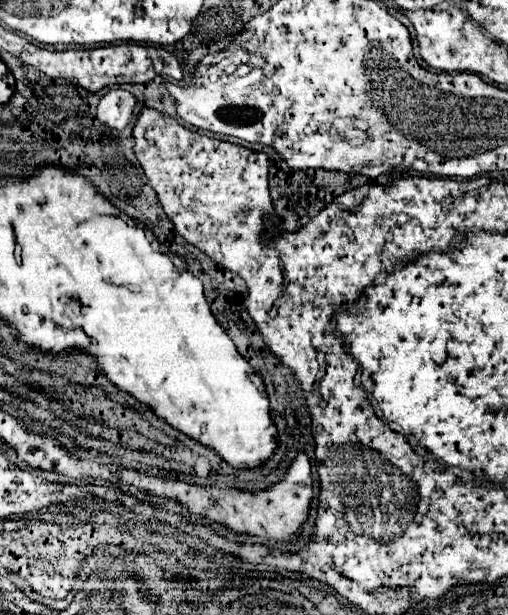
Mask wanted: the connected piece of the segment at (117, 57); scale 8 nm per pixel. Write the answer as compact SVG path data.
M25 40L25 64L37 68L39 72L51 76L51 78L63 78L73 82L75 86L81 86L89 92L99 92L109 86L117 84L135 84L135 82L149 82L155 76L163 74L165 78L181 80L183 70L175 58L175 54L167 52L165 48L155 46L143 46L133 42L121 42L113 46L101 46L101 48L81 48L81 50L47 50L41 46L35 46Z

